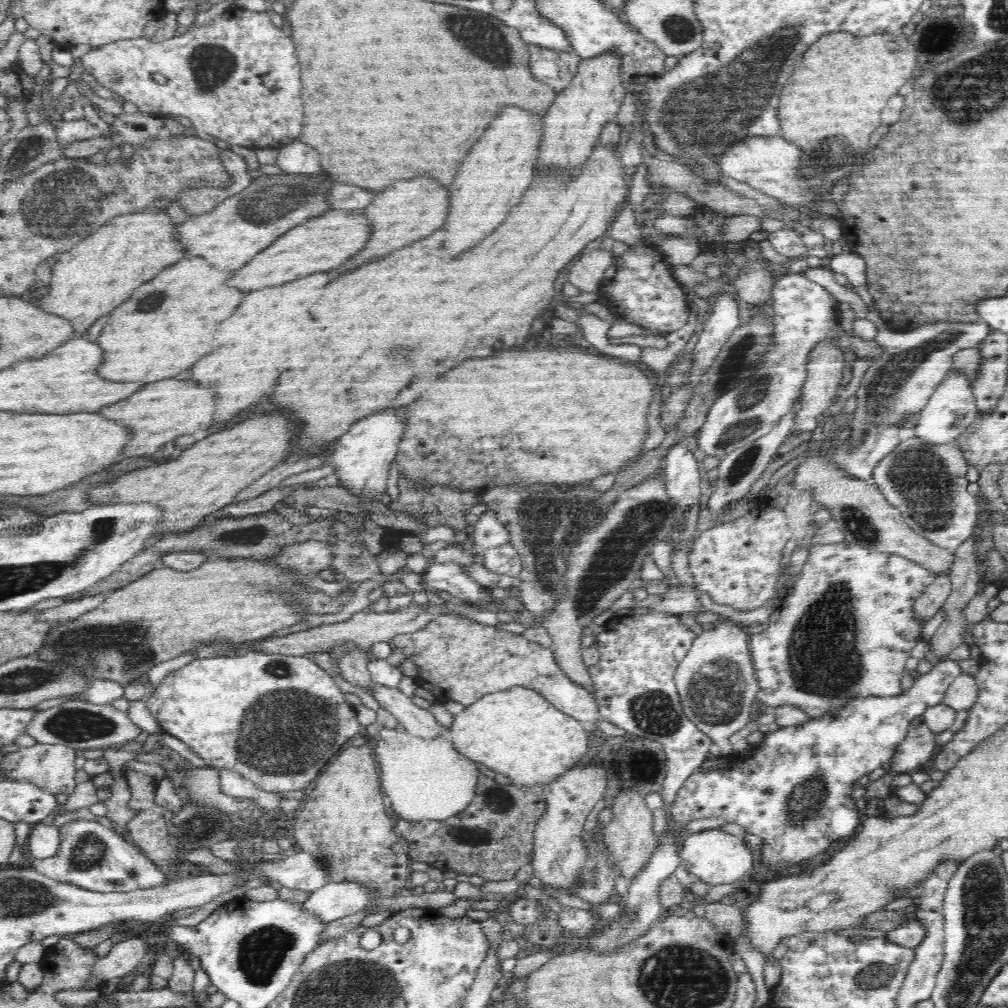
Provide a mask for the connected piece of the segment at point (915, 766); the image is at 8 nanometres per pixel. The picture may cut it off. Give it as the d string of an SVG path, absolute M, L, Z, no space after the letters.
M921 716L913 721L907 738L899 744L887 766L896 773L919 771L932 758L932 754L938 751L936 736Z

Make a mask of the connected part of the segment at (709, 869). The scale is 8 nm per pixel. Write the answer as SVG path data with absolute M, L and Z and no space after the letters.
M718 828L702 829L686 836L681 843L679 855L681 860L686 862L688 872L710 886L742 880L750 874L752 866L757 863L757 855L748 849L744 837L728 834Z

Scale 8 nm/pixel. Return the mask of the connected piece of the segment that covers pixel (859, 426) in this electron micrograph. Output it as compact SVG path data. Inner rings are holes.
M846 250L835 254L828 263L834 273L844 275L853 290L862 298L868 312L866 317L874 323L878 335L875 341L884 347L884 352L867 369L855 394L858 399L856 410L851 415L851 433L847 443L832 451L831 462L851 478L871 480L878 462L900 444L898 424L918 414L934 395L937 386L950 372L953 356L962 349L976 347L991 334L991 327L978 320L974 323L941 321L911 332L889 331L880 318L880 312L870 297L867 286L865 261L862 255Z

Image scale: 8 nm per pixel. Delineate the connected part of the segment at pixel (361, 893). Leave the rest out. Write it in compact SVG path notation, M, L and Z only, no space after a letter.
M329 882L322 888L318 888L318 890L310 893L310 897L302 903L302 907L304 907L304 911L318 915L326 924L327 922L332 922L359 910L366 909L368 902L376 897L377 890L372 890L368 886L361 886L356 882Z

